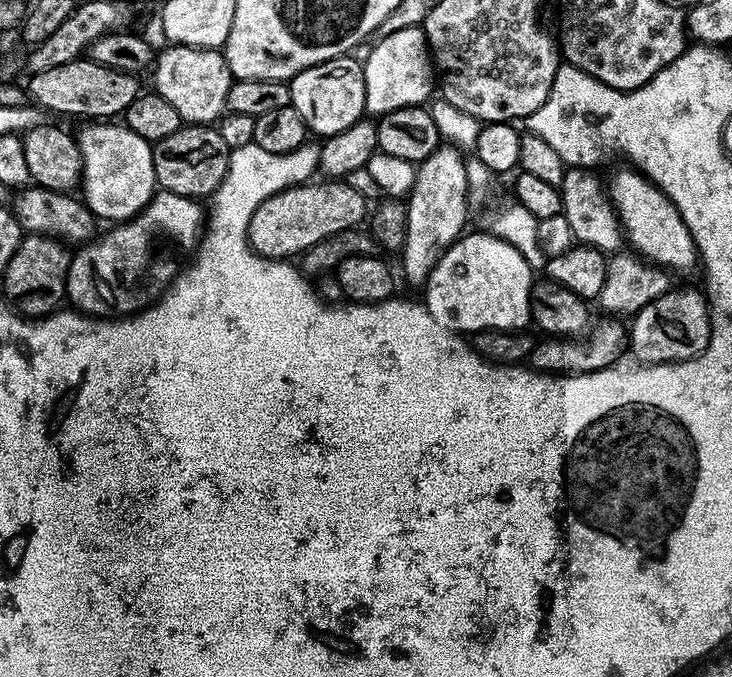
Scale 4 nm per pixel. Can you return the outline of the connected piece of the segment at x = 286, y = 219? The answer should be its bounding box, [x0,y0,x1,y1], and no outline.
[248,182,370,260]

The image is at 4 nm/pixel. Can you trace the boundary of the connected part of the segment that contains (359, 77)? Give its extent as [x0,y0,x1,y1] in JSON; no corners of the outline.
[290,54,365,138]

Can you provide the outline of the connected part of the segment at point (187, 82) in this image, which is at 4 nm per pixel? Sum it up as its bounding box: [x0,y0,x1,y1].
[154,44,234,125]

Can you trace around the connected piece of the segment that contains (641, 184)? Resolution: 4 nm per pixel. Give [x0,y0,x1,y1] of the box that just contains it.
[606,167,697,273]

